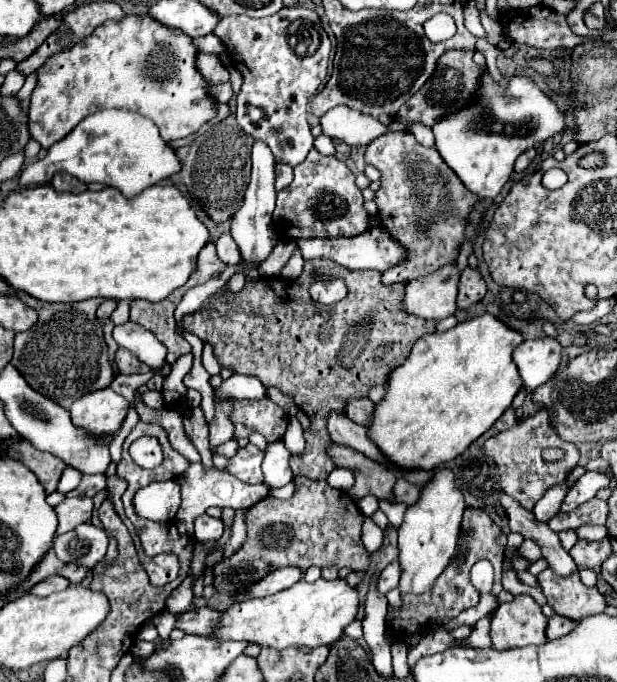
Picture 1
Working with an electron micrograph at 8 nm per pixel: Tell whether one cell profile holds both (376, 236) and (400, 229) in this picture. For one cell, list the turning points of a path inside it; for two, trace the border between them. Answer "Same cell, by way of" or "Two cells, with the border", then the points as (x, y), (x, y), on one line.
Two cells, with the border (380, 225), (390, 232), (392, 238), (406, 249), (406, 257), (402, 263), (396, 264), (393, 268), (388, 268), (388, 270), (381, 273)

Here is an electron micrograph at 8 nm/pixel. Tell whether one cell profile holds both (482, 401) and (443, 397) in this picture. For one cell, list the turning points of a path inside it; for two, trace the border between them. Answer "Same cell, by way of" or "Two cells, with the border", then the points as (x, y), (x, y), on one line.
Same cell, by way of (463, 400)

